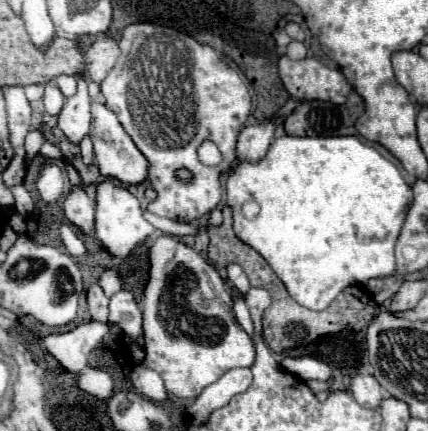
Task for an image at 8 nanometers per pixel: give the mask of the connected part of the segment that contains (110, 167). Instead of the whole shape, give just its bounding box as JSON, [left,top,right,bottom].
[93,103,149,185]

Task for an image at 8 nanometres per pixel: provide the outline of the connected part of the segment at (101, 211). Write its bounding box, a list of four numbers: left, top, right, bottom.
[95,181,155,259]

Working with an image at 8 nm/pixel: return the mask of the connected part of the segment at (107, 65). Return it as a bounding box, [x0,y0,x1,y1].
[85,33,119,83]

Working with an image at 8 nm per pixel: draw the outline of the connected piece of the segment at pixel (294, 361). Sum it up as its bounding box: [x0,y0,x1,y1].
[281,357,333,381]

